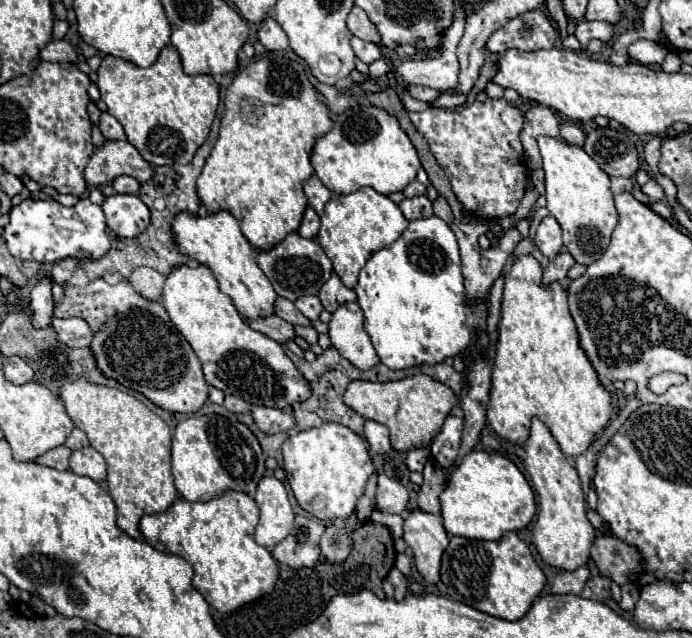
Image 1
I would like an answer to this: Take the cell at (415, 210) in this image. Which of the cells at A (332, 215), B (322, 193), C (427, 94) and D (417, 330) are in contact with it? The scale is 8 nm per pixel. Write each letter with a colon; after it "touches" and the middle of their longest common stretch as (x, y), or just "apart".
A: touches (402, 213)
B: apart
C: apart
D: touches (421, 218)

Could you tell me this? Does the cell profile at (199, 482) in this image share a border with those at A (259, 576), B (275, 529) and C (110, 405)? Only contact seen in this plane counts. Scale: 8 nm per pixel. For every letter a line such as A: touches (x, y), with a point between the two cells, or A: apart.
A: touches (216, 497)
B: touches (256, 486)
C: touches (170, 465)

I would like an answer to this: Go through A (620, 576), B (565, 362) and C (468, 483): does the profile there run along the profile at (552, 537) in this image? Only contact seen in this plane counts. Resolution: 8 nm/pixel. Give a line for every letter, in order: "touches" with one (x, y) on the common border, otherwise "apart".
A: touches (590, 549)
B: touches (550, 434)
C: touches (536, 501)

